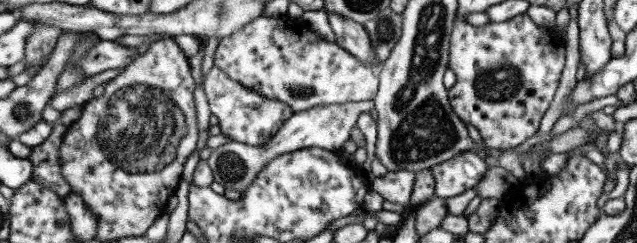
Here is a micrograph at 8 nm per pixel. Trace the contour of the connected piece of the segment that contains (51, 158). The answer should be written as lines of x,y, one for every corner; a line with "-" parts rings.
57,119
52,126
52,134
43,143
30,149
28,161
32,165
31,180
54,191
54,195
64,199
70,194
70,185
60,175
61,167
58,161
58,146
66,133
66,127

